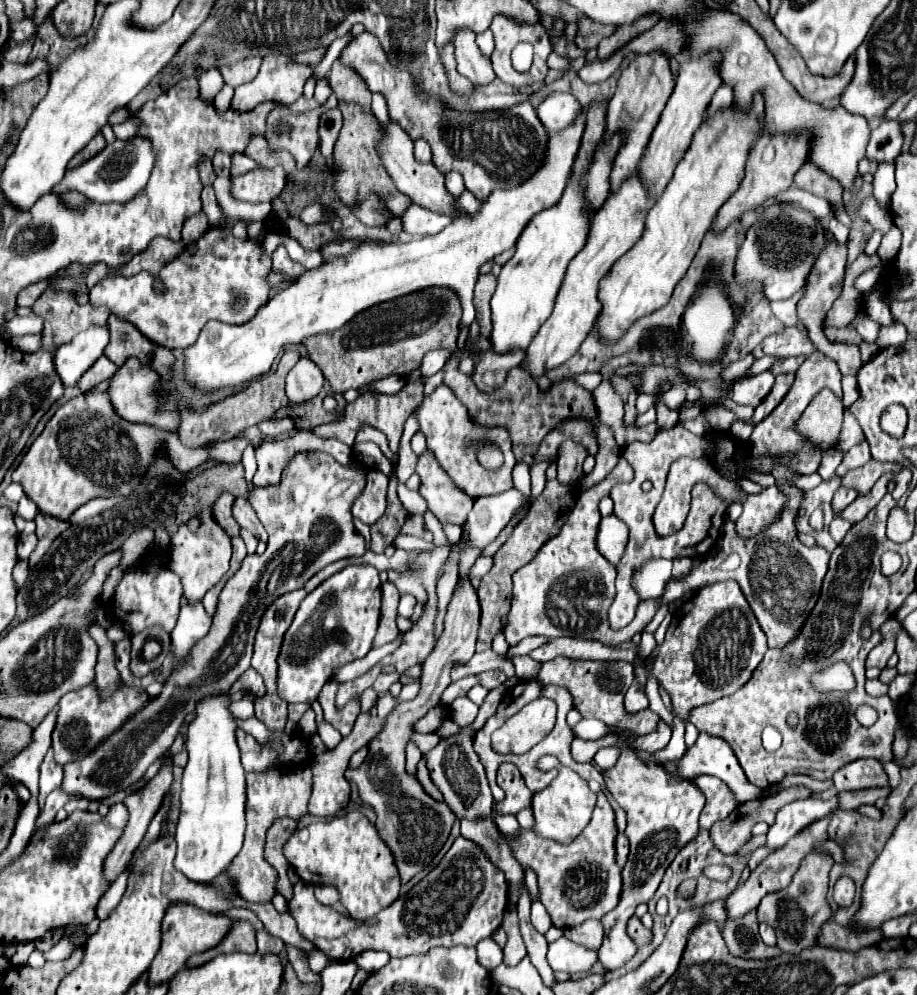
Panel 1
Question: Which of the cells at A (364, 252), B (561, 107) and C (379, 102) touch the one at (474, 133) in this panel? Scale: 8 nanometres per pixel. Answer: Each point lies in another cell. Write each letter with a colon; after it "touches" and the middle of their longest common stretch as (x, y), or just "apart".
A: touches (528, 177)
B: touches (539, 119)
C: touches (385, 103)

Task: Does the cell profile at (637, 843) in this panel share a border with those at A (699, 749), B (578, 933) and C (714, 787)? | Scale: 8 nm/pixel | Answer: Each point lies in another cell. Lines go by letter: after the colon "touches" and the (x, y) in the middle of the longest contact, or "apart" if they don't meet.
A: touches (675, 774)
B: touches (603, 933)
C: touches (704, 802)

